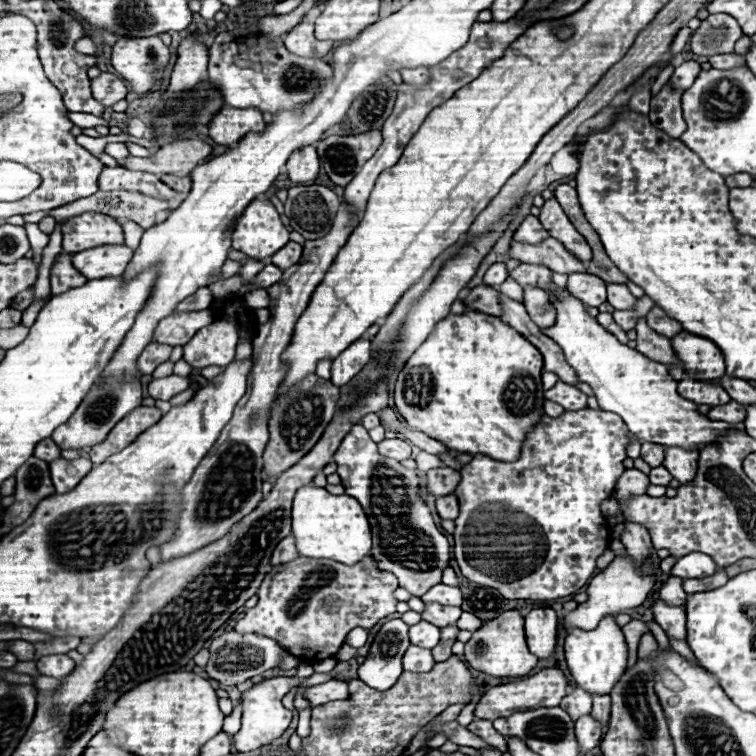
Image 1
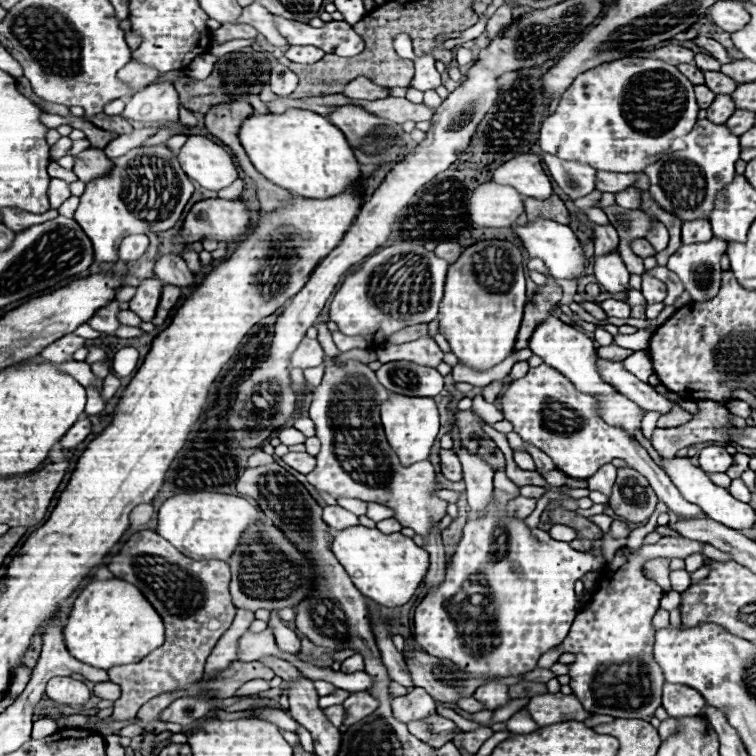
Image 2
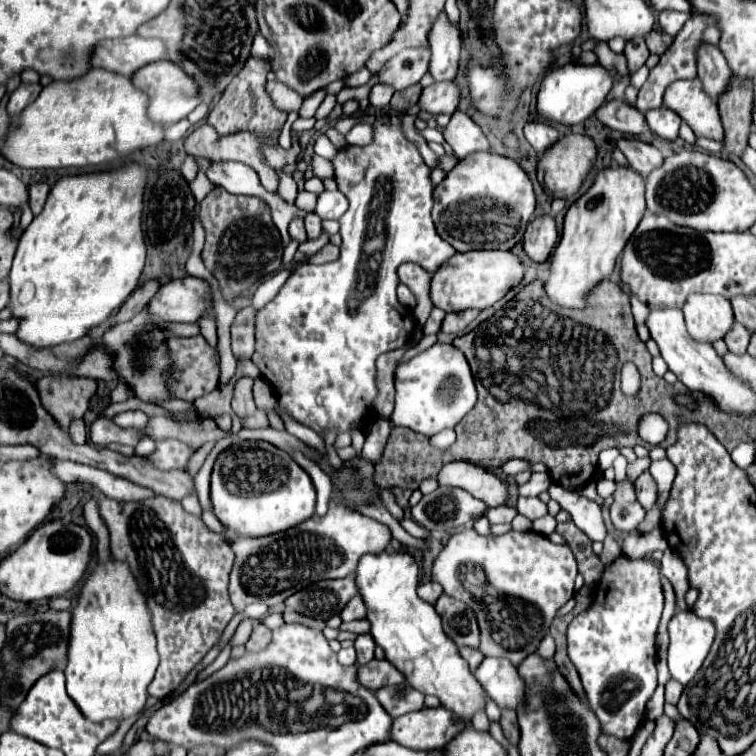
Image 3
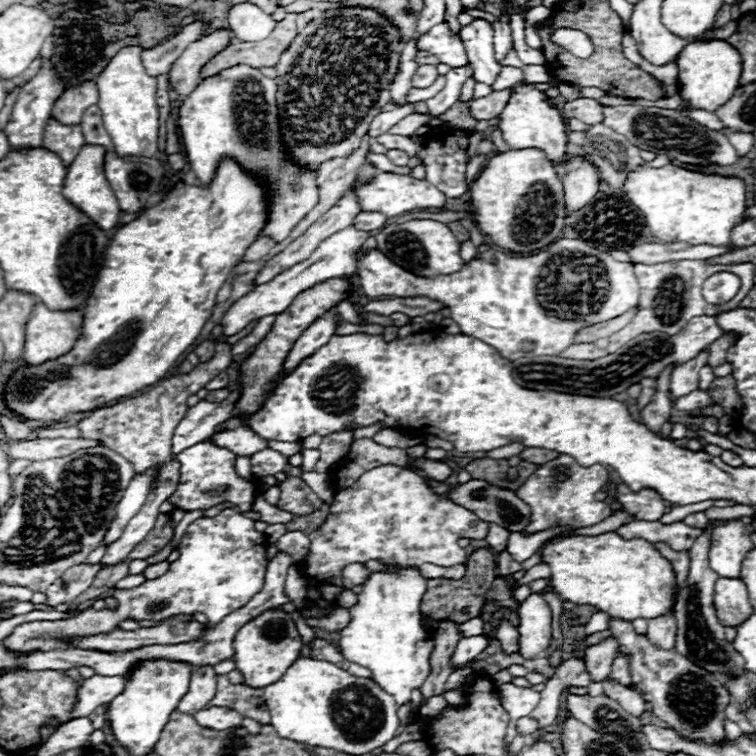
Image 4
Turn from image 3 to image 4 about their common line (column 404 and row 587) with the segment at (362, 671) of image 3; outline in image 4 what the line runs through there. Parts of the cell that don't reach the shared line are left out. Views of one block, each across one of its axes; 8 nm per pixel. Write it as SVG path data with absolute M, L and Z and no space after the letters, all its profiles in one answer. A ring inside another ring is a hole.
M656 544L656 548L662 552L664 558L668 558L672 562L672 568L674 568L674 574L676 574L676 580L678 580L678 588L682 588L682 584L688 576L688 566L690 566L688 552L674 552L666 544Z

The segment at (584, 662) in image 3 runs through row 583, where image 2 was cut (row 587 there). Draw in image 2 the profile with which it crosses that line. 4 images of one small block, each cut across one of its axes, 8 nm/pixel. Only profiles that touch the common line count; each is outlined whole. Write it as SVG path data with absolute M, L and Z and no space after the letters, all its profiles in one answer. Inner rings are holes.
M664 536L658 540L658 544L644 544L640 550L630 550L630 548L620 548L614 556L612 562L608 562L602 568L602 580L598 584L598 590L590 604L576 614L576 620L566 636L566 640L556 646L558 650L566 650L576 654L576 662L570 664L570 686L572 694L582 702L582 706L592 712L592 714L608 714L616 718L638 718L650 722L654 718L654 712L658 706L662 706L660 696L662 696L662 684L664 676L660 666L652 658L652 646L654 646L654 628L652 628L652 616L658 610L660 598L664 596L664 590L654 582L648 580L642 574L642 564L648 558L667 557L685 559L690 554L702 554L704 544L688 538L676 538L676 536Z

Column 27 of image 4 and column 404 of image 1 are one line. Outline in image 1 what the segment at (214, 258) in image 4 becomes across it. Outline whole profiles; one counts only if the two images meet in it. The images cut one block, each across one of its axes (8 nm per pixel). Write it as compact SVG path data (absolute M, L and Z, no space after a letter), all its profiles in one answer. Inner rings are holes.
M480 312L450 314L436 324L432 336L410 356L398 374L394 402L400 416L414 430L426 432L446 448L462 454L484 454L492 460L512 462L520 458L526 434L540 422L544 412L544 388L540 380L542 356L524 336L508 324Z

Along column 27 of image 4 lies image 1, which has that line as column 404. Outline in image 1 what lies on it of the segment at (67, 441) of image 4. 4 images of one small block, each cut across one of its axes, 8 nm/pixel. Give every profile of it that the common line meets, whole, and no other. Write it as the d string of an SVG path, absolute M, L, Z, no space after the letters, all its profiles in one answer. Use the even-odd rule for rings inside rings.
M384 438L382 442L378 442L378 452L382 456L394 458L394 460L406 460L406 458L410 458L412 446L400 438Z

